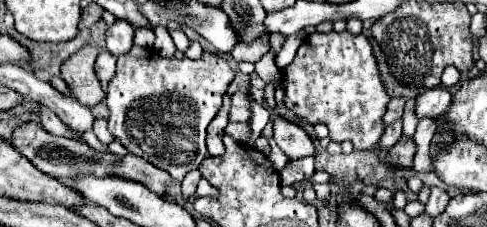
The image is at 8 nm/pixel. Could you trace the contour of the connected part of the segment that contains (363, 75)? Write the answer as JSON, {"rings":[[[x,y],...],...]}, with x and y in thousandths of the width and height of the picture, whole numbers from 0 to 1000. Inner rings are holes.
{"rings":[[[682,132],[674,150],[645,141],[624,167],[604,273],[591,282],[579,326],[583,458],[608,511],[632,529],[637,546],[669,546],[682,617],[719,617],[731,661],[764,661],[793,731],[821,749],[850,740],[854,634],[846,608],[821,599],[821,617],[805,652],[776,643],[780,599],[789,590],[789,493],[801,423],[784,370],[764,194],[747,150],[727,159],[715,132]],[[694,256],[702,256],[702,273]]]}

